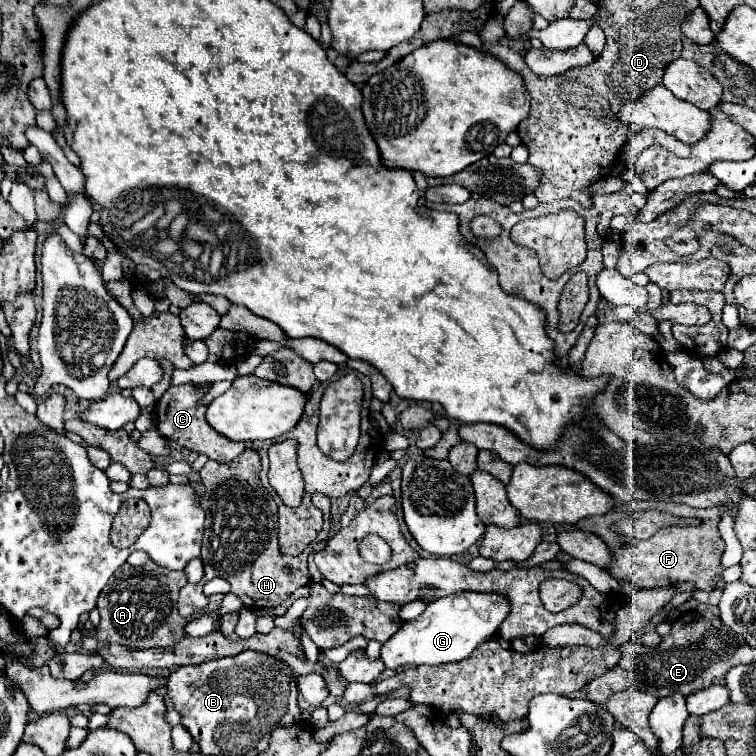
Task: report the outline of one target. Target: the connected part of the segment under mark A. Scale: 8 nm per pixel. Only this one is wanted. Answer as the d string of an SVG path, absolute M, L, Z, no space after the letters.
M153 561L143 567L125 563L115 571L97 599L97 609L101 613L101 621L95 629L97 639L103 643L119 643L131 649L173 647L185 637L185 619L177 613L177 595L185 583L185 571L171 571Z

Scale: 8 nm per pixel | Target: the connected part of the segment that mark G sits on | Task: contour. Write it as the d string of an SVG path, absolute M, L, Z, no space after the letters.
M455 593L447 599L437 599L429 603L427 609L411 621L405 621L399 631L385 641L381 647L381 659L389 669L409 667L409 665L441 665L463 661L471 651L491 639L507 617L509 603L503 595L481 595L481 593Z

